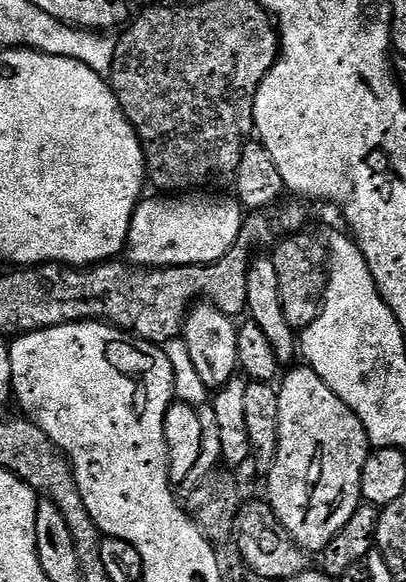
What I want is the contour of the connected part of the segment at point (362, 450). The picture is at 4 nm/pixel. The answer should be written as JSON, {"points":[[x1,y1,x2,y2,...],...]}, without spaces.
{"points":[[311,367,292,369,283,374,278,385,280,395,280,446,272,468,267,470,267,504,278,515,282,527,306,551,323,551,350,523,350,515,362,504,360,484,362,467,370,452,368,433,358,415,327,386]]}

